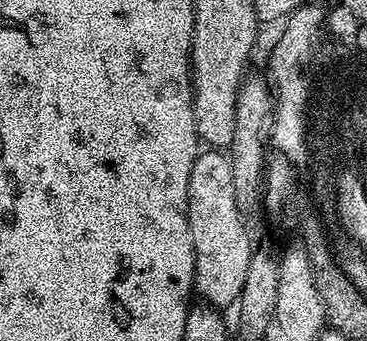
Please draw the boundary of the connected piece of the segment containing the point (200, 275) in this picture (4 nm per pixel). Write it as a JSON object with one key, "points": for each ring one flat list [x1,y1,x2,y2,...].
{"points":[[210,147,199,152,192,163,192,175,188,175,186,214,194,248,194,289,197,296,199,293,205,304,215,307,233,306,242,294,252,246,250,233,246,230,247,222,236,207,232,165,225,152]]}

